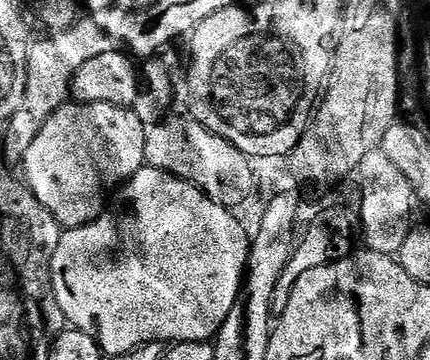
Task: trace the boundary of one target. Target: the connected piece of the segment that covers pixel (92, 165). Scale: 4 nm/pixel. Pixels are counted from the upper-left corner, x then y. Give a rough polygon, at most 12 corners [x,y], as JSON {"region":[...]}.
{"region":[[68,101],[24,182],[59,227],[95,222],[141,167],[131,108]]}

